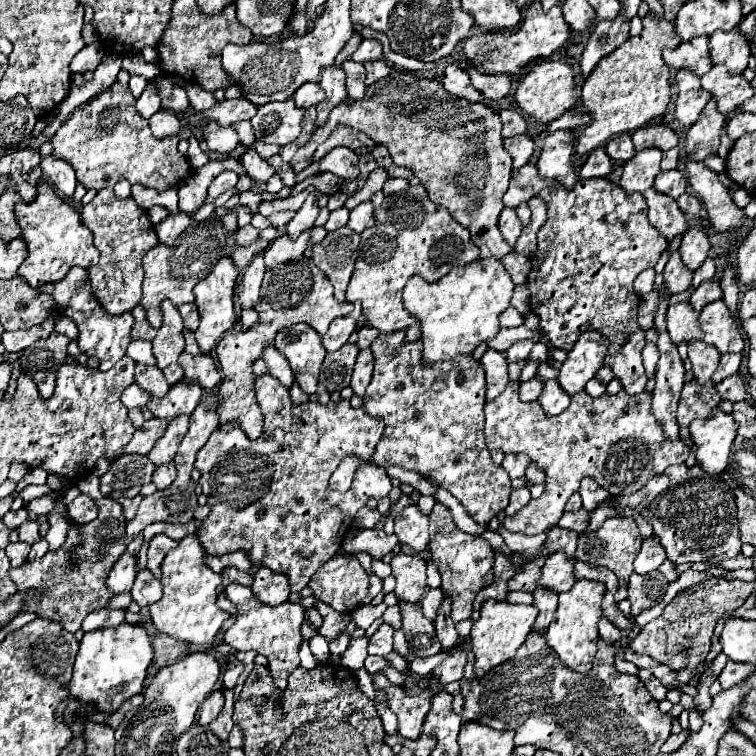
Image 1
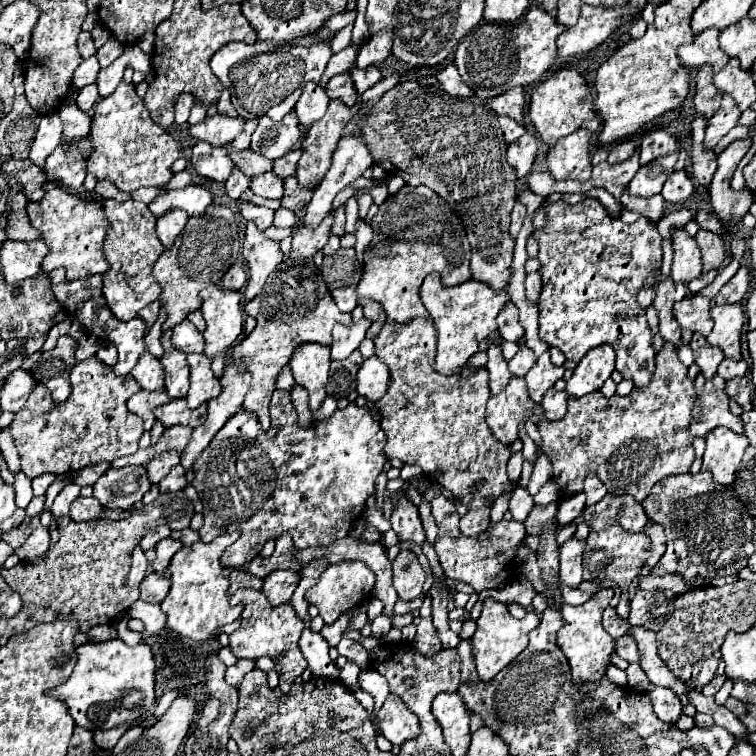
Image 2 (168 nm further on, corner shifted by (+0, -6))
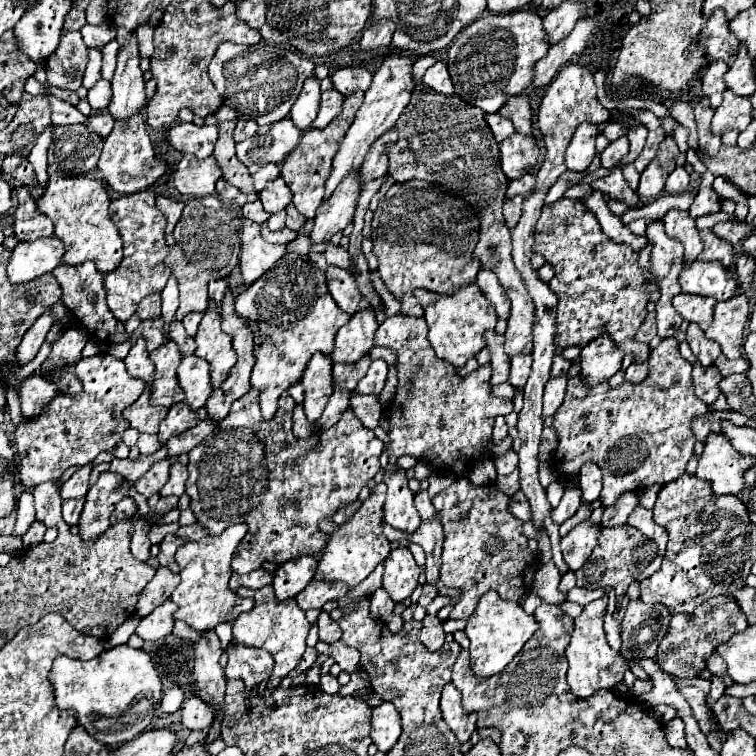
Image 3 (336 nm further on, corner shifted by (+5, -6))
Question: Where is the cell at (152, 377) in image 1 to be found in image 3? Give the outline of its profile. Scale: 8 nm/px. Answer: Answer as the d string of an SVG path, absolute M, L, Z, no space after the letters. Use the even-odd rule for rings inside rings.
M138 339L138 341L132 345L132 349L130 349L130 353L126 355L124 363L126 363L128 373L130 373L134 379L140 379L140 381L144 381L144 383L150 383L150 379L154 379L154 365L152 365L152 361L150 361L150 357L148 357L144 339Z

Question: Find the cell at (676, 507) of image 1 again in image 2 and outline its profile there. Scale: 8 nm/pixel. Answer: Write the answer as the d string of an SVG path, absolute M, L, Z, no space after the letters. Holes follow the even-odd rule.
M697 473L697 475L677 475L677 477L667 477L663 483L657 483L651 491L651 495L641 503L647 517L659 525L665 527L667 531L667 551L659 559L659 563L651 569L653 577L659 575L669 575L669 573L679 573L685 583L687 591L693 589L693 579L695 577L727 577L727 575L737 575L741 569L747 567L749 557L755 553L753 547L753 517L747 513L747 507L737 499L737 493L733 487L719 485L711 479L711 473Z

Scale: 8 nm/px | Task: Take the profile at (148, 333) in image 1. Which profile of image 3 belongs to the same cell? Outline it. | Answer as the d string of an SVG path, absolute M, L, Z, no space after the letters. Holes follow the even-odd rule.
M150 295L138 305L136 315L140 319L158 319L160 317L160 295Z

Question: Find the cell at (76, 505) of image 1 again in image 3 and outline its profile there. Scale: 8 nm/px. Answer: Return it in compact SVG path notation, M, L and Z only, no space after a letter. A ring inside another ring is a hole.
M68 499L62 503L62 515L64 515L64 521L68 525L78 523L80 513L82 513L82 505L84 505L84 499Z

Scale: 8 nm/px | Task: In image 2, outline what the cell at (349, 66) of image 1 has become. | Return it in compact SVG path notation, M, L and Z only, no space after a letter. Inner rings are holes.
M341 73L341 75L335 75L327 87L325 87L329 99L339 99L343 101L347 107L353 107L355 101L357 101L357 93L353 89L353 83L351 83L351 75L349 73Z

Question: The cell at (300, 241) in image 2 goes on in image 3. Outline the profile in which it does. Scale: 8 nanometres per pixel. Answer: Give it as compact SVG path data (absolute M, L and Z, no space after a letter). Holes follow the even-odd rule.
M350 173L336 187L330 199L318 207L316 217L314 217L314 227L310 231L312 245L330 241L334 233L342 231L352 221L358 195L360 195L358 173Z

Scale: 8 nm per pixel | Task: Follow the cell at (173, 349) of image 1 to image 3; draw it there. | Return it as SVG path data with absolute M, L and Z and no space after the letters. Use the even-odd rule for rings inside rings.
M168 341L162 347L154 349L150 353L150 359L156 367L154 381L150 385L152 387L150 401L154 405L164 405L164 407L172 407L174 403L184 401L182 387L178 387L178 375L176 375L180 363L178 347L172 341Z

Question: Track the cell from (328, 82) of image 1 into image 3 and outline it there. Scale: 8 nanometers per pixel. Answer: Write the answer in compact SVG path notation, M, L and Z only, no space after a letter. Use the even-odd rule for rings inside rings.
M358 91L358 93L350 95L350 97L346 97L342 113L340 113L336 119L332 119L332 123L330 123L326 129L308 129L308 131L304 131L300 143L296 145L296 149L294 149L294 151L284 159L284 163L282 163L280 175L282 175L282 179L288 183L288 187L290 187L290 191L292 191L292 201L294 201L296 209L298 209L304 217L308 217L308 219L314 217L314 213L316 213L316 209L318 209L318 205L320 205L320 201L322 201L322 197L324 197L324 181L326 181L326 177L328 177L328 173L330 173L332 157L334 157L336 151L338 151L338 143L340 143L342 135L344 135L346 129L350 127L350 121L354 119L354 113L356 113L358 107L362 105L362 99L364 99L364 93L362 93L362 91Z

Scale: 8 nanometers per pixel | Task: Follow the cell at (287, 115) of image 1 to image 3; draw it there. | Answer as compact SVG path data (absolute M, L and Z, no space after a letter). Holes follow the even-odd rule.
M284 117L278 123L260 127L256 135L244 139L242 143L236 143L236 155L250 173L256 173L266 163L282 163L298 141L300 129Z

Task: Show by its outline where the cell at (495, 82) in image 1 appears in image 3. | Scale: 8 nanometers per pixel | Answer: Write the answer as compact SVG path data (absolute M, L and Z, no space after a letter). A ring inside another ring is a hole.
M526 93L514 95L514 99L508 99L500 113L514 123L514 129L522 135L532 133L532 111L530 111L530 99Z

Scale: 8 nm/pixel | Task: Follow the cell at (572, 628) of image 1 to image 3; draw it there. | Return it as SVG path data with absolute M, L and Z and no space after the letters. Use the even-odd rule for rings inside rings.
M600 597L584 607L584 611L574 619L574 631L570 645L566 647L566 659L570 663L568 667L568 685L576 697L590 697L598 689L612 689L616 683L622 681L622 673L626 669L624 659L620 659L620 653L616 653L608 641L606 633L602 629L602 617L606 613L608 597Z

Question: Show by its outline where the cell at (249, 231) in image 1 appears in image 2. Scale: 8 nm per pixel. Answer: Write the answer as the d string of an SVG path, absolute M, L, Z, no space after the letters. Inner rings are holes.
M247 221L247 237L241 253L249 271L245 299L251 301L263 289L265 279L283 261L283 251L277 241L271 241L269 237L265 237L265 233L255 227L253 221Z

